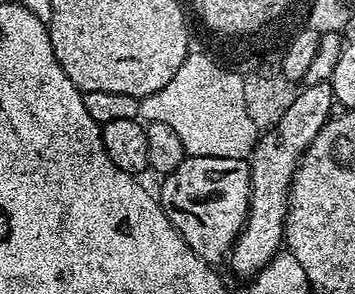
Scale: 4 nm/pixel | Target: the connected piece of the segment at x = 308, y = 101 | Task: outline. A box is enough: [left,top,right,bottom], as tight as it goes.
[230,81,334,276]

